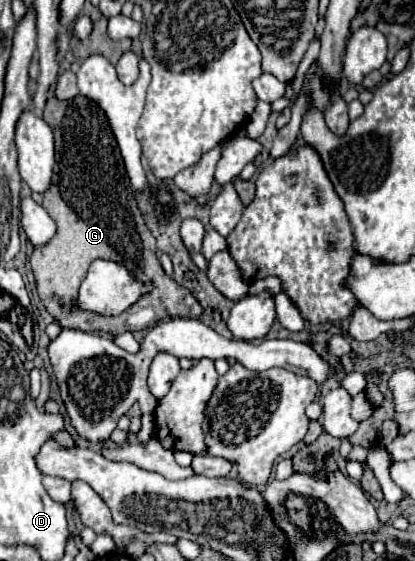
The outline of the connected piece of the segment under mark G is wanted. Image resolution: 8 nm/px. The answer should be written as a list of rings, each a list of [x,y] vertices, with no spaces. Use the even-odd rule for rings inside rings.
[[[50,96],[48,104],[44,108],[44,120],[54,132],[56,166],[54,166],[52,186],[44,192],[44,204],[42,206],[46,208],[50,218],[56,222],[58,230],[56,230],[56,236],[46,246],[34,248],[32,258],[30,258],[30,266],[32,266],[34,278],[36,278],[38,296],[40,296],[42,304],[46,306],[48,314],[62,328],[74,328],[74,330],[82,330],[82,332],[108,332],[108,334],[114,334],[114,336],[122,334],[122,332],[148,330],[148,328],[154,326],[154,322],[158,324],[164,318],[200,318],[204,310],[198,304],[198,300],[190,294],[190,290],[176,284],[162,270],[162,266],[158,262],[158,256],[156,256],[156,252],[158,252],[156,240],[152,240],[152,234],[150,232],[138,232],[136,196],[134,196],[132,188],[122,182],[122,172],[126,172],[124,160],[120,156],[120,150],[118,150],[114,134],[108,126],[108,120],[106,120],[104,112],[98,108],[98,104],[84,98],[84,96],[76,96],[74,100],[68,100],[68,102],[62,102],[56,96]],[[82,164],[102,164],[102,178],[100,178],[100,166],[82,166]],[[94,260],[112,260],[112,262],[124,264],[136,280],[150,282],[154,286],[152,292],[144,294],[138,302],[134,302],[120,316],[102,316],[102,314],[96,314],[96,312],[80,310],[76,306],[78,288],[80,288],[82,280],[86,278],[90,262],[94,262]]]

